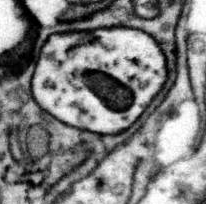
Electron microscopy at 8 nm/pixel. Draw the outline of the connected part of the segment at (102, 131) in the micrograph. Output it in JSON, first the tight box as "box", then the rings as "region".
{"box":[32,27,166,135],"region":[[[106,27],[94,31],[68,31],[52,33],[40,49],[36,69],[32,75],[34,101],[54,115],[58,121],[86,129],[98,135],[114,135],[128,129],[156,97],[166,81],[166,59],[158,43],[140,29],[132,27]]]}

